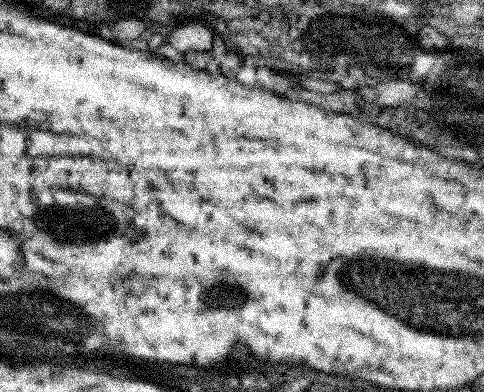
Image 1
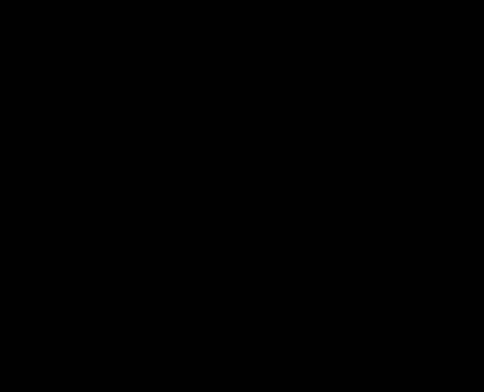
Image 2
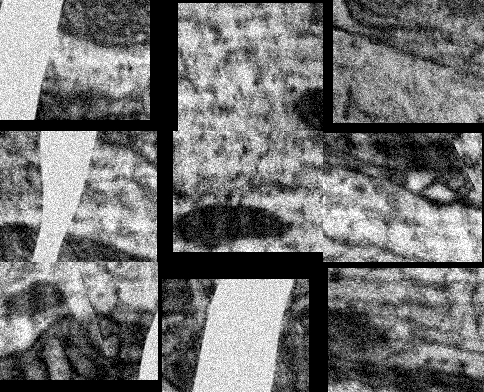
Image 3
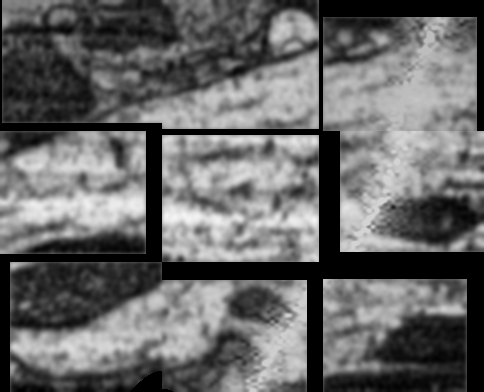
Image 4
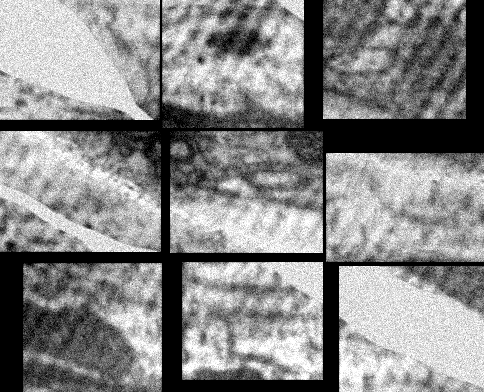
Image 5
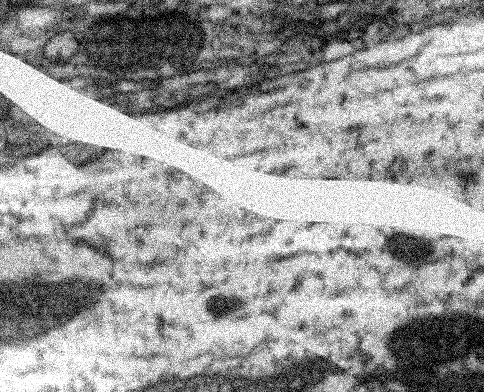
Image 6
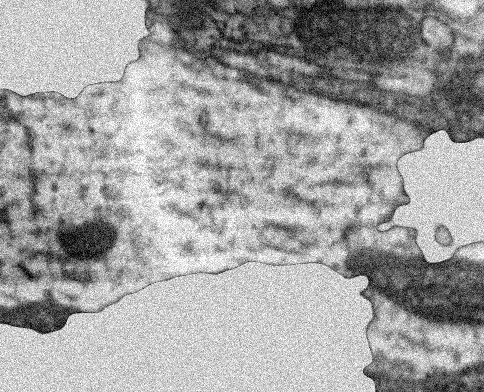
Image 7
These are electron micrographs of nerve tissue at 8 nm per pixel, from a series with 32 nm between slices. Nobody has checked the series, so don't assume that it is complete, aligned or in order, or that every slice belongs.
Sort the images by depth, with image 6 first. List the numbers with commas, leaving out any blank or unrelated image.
6, 7, 5, 1, 4, 3

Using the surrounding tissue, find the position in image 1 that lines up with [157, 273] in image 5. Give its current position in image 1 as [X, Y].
[160, 245]

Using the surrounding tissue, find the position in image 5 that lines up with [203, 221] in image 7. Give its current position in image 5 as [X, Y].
[22, 115]

